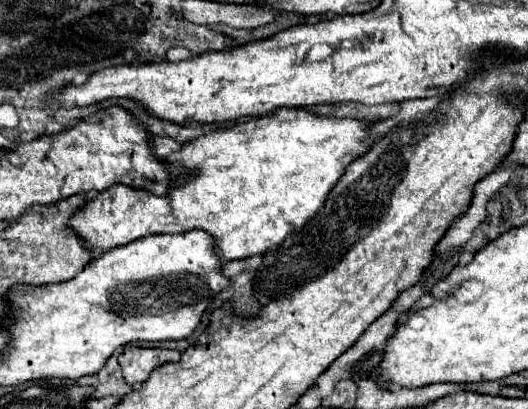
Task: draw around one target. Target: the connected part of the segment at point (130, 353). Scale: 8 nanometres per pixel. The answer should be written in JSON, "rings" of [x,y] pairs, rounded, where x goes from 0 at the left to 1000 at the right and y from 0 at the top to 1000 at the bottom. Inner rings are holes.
{"rings":[[[244,848],[225,868],[233,922],[244,941],[275,936],[290,902],[320,883],[339,883],[343,863],[301,848]]]}

